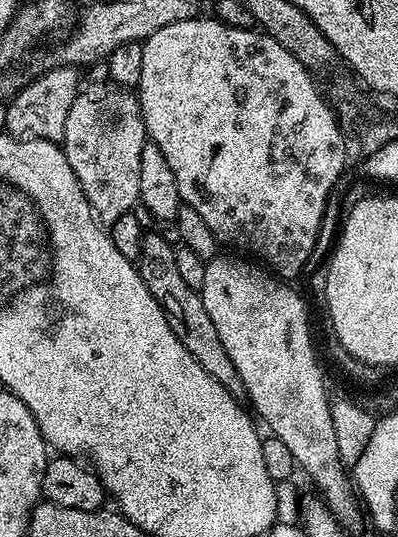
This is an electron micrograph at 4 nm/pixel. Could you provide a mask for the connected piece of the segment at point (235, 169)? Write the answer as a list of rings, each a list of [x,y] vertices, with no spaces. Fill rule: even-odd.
[[[199,16],[192,20],[180,20],[180,24],[168,24],[168,28],[160,28],[160,32],[142,42],[144,68],[140,68],[140,76],[136,79],[136,93],[142,106],[146,136],[160,148],[160,152],[164,152],[164,160],[168,160],[168,168],[172,168],[172,176],[176,176],[176,188],[180,188],[183,203],[200,212],[200,220],[212,228],[223,247],[235,246],[238,249],[235,251],[265,264],[279,279],[294,280],[290,278],[296,277],[305,268],[306,261],[314,258],[314,245],[322,227],[326,201],[330,194],[335,193],[334,185],[346,166],[346,142],[342,139],[344,130],[331,103],[322,99],[314,83],[315,75],[306,69],[304,63],[296,60],[288,48],[269,38],[265,32],[232,28],[219,22],[217,17],[209,17]]]

